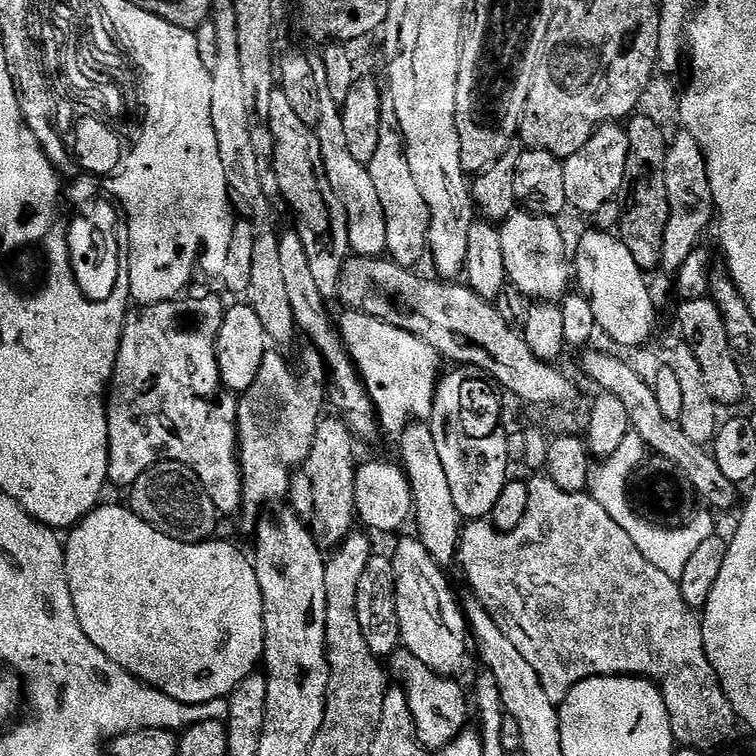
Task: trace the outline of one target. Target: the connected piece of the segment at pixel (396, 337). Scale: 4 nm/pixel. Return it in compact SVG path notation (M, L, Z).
M351 310L338 320L340 335L348 348L349 357L360 371L366 390L376 407L378 428L393 438L403 435L414 418L432 415L432 403L436 397L436 386L442 375L442 358L422 338L390 326L378 318L369 320L366 314Z

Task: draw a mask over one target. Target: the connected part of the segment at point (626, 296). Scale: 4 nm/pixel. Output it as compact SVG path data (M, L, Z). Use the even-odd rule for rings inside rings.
M591 230L574 244L574 280L579 291L588 297L594 310L596 327L616 344L636 348L652 336L656 328L656 304L644 281L645 269L634 262L634 254L626 250L619 235L611 231Z

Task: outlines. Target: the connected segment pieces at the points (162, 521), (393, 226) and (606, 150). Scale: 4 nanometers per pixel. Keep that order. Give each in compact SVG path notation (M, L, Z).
M159 460L151 464L137 480L130 485L132 501L130 507L138 518L142 518L154 530L174 538L178 542L200 544L217 535L216 520L218 513L214 502L210 502L210 494L206 494L206 486L182 462Z
M391 98L384 100L384 112L380 115L378 126L378 147L374 149L374 158L370 158L367 164L370 178L378 190L378 198L382 198L382 210L386 214L386 242L388 243L387 255L404 268L415 269L420 259L425 259L428 252L428 231L430 230L430 210L426 201L422 199L422 193L414 183L414 173L410 171L410 162L406 158L406 146L402 134L402 122L398 122L398 114L394 110L394 102Z
M619 123L602 124L570 159L564 161L566 174L566 198L569 205L580 212L594 214L606 202L617 199L626 184L626 166L630 154L630 138L627 127Z

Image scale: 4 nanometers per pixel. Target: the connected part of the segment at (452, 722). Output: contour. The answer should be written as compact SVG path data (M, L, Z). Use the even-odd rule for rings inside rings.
M403 646L387 657L386 668L391 679L404 691L410 702L410 714L414 714L416 737L420 739L421 746L439 750L454 742L454 738L458 738L469 727L470 696L464 693L463 686L456 678L430 670L426 662L414 658L414 654L410 654L410 650Z

